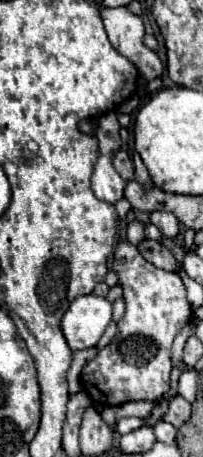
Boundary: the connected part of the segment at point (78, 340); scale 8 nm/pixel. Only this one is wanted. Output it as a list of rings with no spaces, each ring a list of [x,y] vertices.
[[[96,294],[78,296],[62,316],[62,332],[70,350],[96,346],[112,322],[112,304]]]

